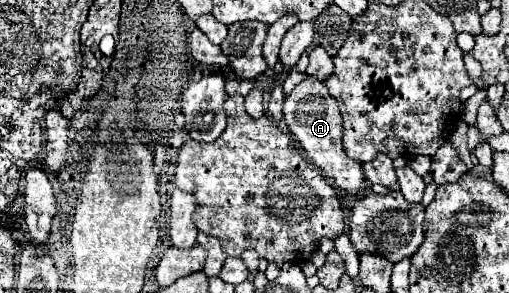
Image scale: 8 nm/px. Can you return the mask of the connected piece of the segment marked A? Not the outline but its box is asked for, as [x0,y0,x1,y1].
[284,78,366,194]

